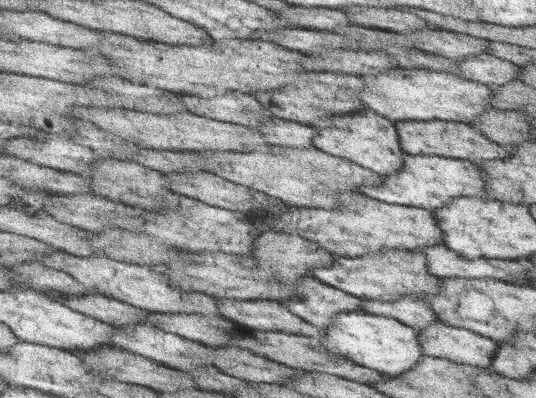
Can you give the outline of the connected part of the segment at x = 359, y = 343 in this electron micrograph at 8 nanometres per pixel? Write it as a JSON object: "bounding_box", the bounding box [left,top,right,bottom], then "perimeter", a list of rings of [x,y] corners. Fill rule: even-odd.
{"bounding_box":[322,309,425,377],"perimeter":[[[361,309],[338,314],[334,324],[325,326],[324,330],[325,337],[322,341],[331,354],[347,357],[347,360],[353,360],[355,364],[391,377],[411,371],[425,355],[420,330],[407,326],[396,318],[369,314]]]}

